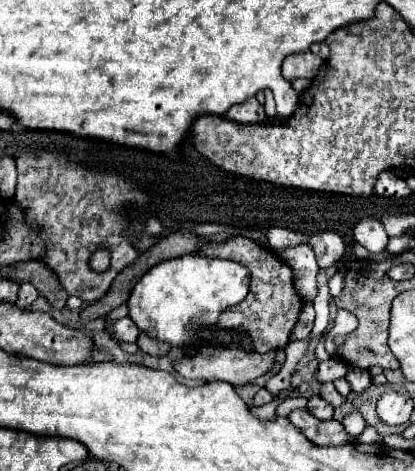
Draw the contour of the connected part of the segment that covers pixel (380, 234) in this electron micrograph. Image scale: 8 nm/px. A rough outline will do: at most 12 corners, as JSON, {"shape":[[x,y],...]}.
{"shape":[[363,218],[353,236],[373,254],[385,252],[387,232],[375,218]]}

